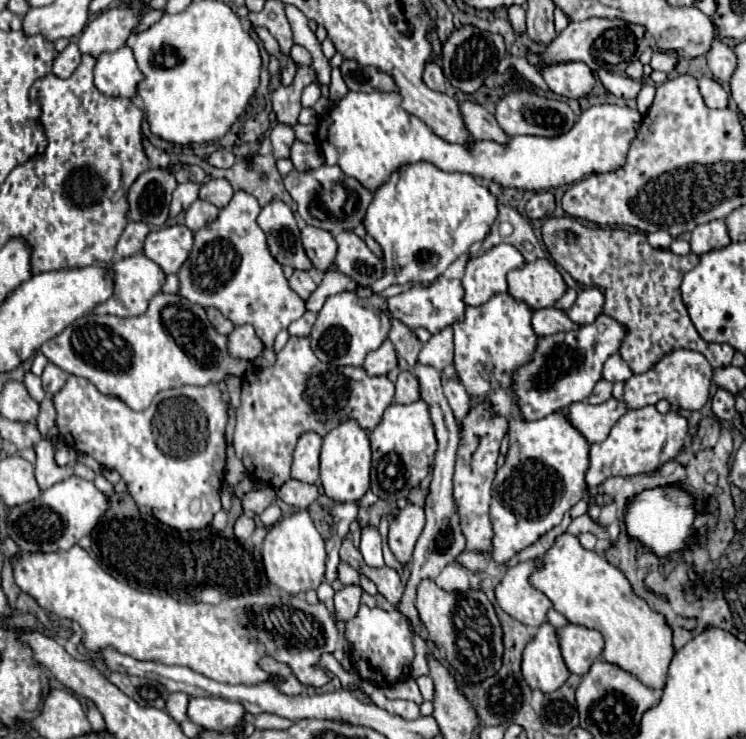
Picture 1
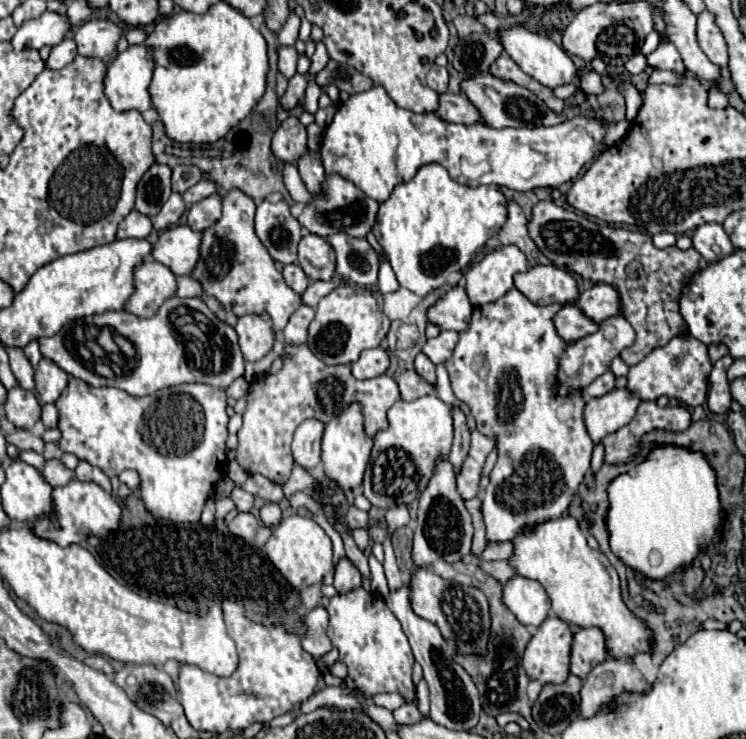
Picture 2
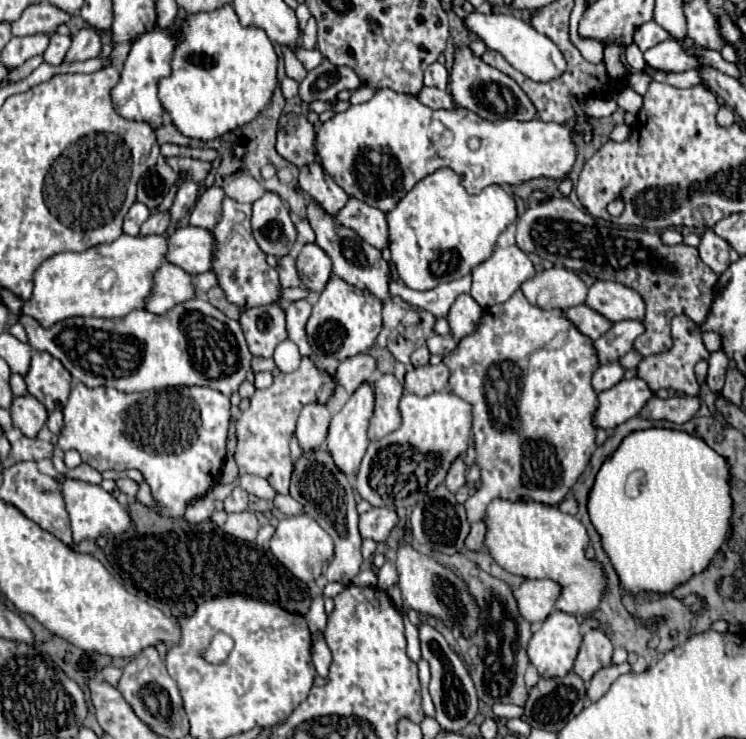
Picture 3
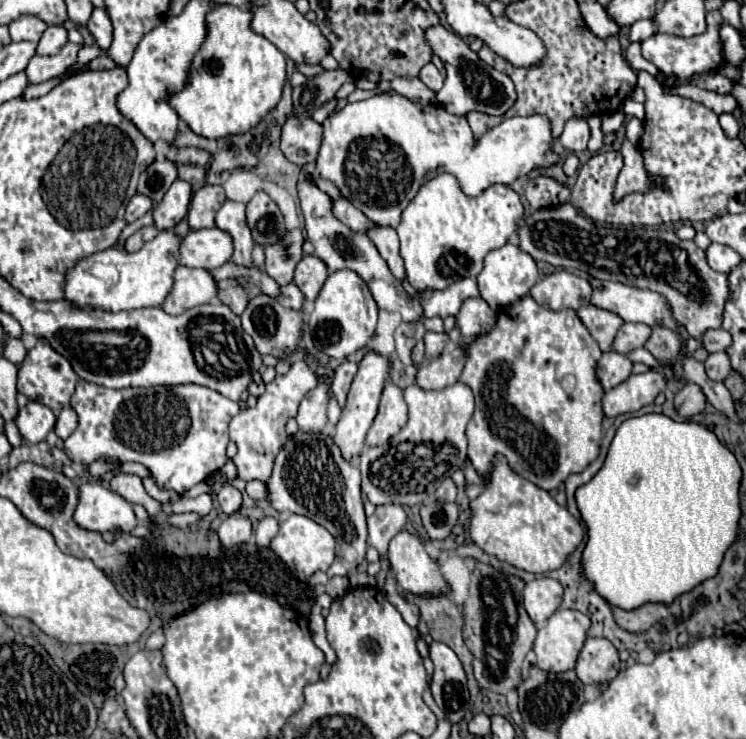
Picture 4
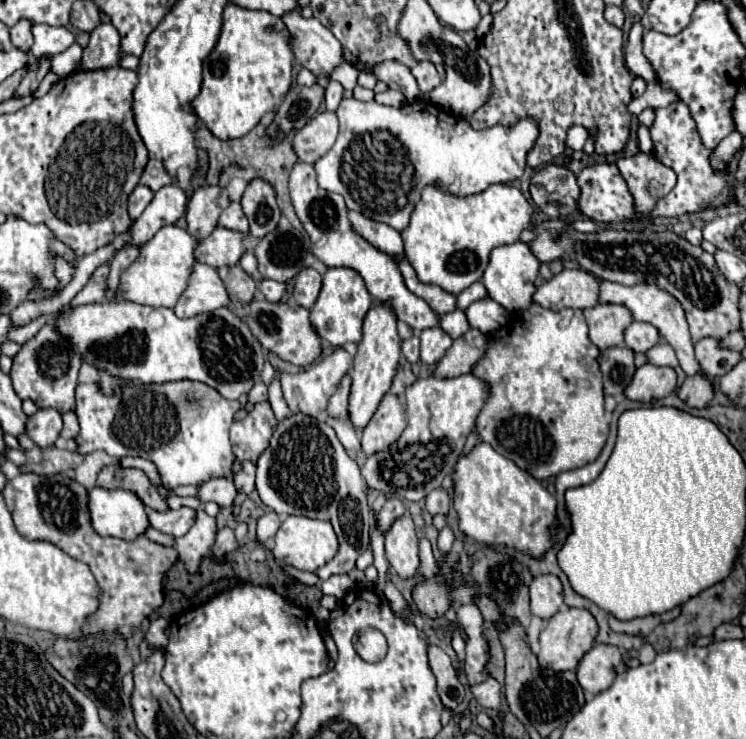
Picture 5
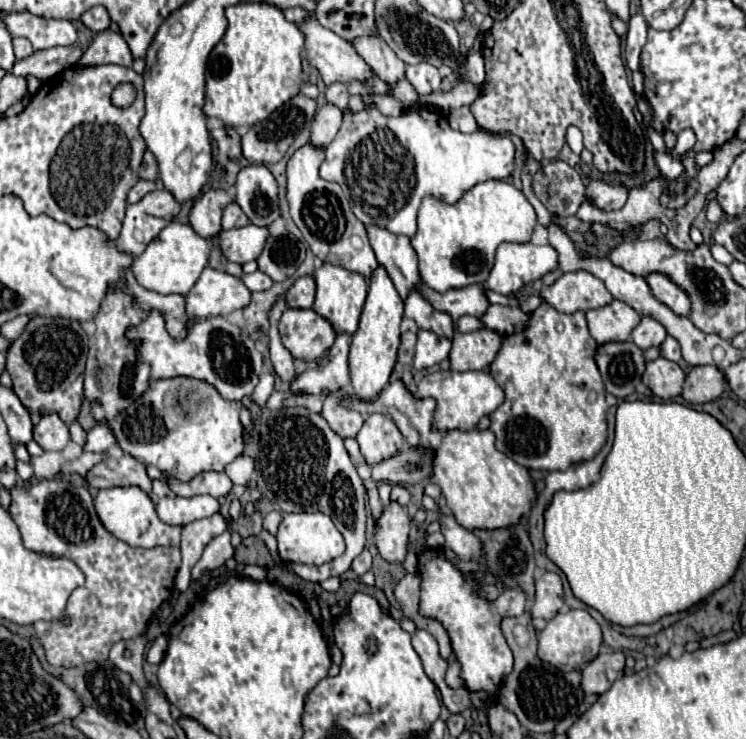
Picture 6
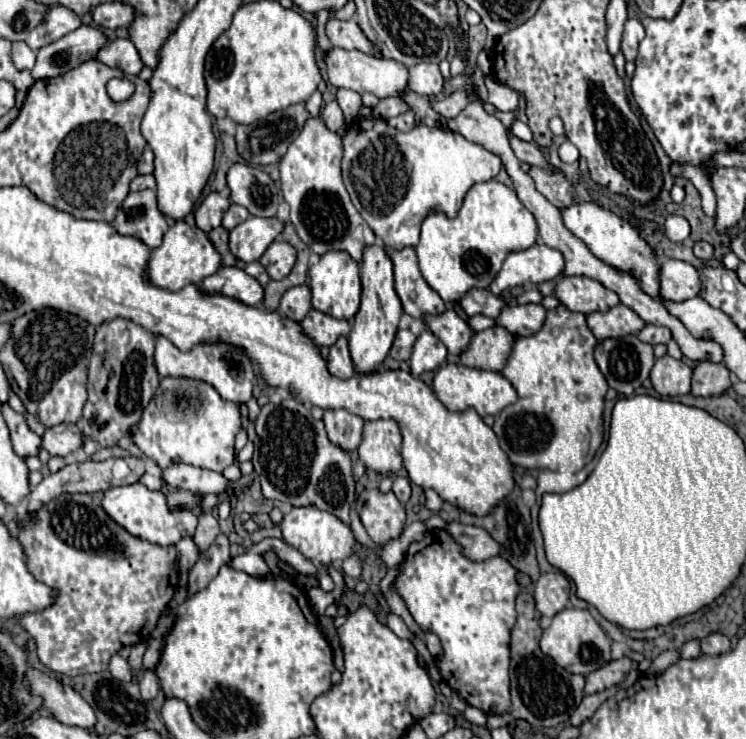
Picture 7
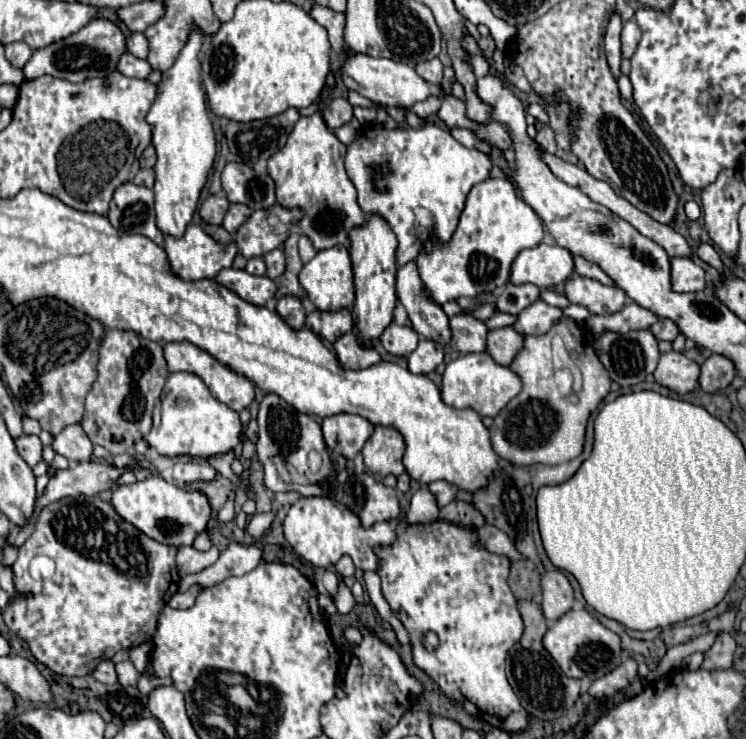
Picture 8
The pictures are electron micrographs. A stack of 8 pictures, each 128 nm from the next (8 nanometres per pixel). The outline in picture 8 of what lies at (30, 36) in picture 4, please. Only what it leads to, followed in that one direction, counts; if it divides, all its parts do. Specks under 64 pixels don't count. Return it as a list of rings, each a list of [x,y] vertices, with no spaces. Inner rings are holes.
[[[12,42],[6,46],[6,58],[10,60],[12,66],[24,68],[28,64],[28,60],[32,58],[32,48],[24,42]]]

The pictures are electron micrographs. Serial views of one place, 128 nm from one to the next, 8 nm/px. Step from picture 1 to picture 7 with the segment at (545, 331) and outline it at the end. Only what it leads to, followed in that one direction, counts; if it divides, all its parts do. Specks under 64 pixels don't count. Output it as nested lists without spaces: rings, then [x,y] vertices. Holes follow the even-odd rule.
[[[618,304],[608,312],[592,312],[586,316],[586,320],[596,340],[622,338],[628,334],[636,334],[640,332],[640,328],[646,326],[646,322],[624,304]]]

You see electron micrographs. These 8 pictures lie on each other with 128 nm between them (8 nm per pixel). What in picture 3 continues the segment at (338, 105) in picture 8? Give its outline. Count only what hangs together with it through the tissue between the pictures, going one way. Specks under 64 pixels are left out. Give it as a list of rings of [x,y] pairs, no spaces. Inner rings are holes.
[[[282,114],[278,124],[276,150],[294,166],[304,166],[314,160],[314,126],[300,114]]]

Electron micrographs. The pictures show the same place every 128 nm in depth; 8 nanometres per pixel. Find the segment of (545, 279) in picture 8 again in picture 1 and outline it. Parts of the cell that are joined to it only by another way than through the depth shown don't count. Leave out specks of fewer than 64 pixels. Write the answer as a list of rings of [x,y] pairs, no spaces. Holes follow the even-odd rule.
[[[498,244],[482,256],[470,258],[462,278],[464,302],[468,306],[482,306],[494,294],[506,292],[506,274],[512,268],[522,268],[522,254],[510,244]]]

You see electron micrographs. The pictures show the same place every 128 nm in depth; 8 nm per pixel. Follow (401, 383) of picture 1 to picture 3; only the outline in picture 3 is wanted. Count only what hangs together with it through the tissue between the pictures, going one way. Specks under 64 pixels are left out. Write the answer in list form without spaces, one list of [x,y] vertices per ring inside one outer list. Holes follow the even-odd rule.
[[[430,364],[428,368],[414,368],[404,378],[404,390],[408,394],[428,396],[432,392],[444,390],[448,386],[448,376],[450,372],[444,364],[438,364],[438,366]]]

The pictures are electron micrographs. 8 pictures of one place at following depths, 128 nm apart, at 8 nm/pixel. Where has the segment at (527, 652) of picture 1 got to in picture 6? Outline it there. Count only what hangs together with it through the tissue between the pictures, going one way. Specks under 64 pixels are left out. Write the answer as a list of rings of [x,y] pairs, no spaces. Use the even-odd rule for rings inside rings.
[[[560,610],[540,632],[538,656],[540,660],[552,664],[562,672],[582,670],[584,664],[588,664],[588,660],[592,660],[600,652],[600,644],[602,644],[600,626],[586,610]]]

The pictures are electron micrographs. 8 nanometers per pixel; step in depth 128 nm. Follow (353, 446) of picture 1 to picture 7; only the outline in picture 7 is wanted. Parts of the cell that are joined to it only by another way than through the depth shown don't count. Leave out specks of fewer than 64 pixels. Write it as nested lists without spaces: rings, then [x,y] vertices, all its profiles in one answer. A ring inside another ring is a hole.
[[[368,246],[364,250],[364,262],[360,266],[360,272],[362,272],[362,306],[354,316],[348,344],[356,374],[374,374],[384,366],[384,358],[392,348],[394,336],[398,332],[398,320],[404,310],[394,290],[392,260],[388,258],[382,246]]]

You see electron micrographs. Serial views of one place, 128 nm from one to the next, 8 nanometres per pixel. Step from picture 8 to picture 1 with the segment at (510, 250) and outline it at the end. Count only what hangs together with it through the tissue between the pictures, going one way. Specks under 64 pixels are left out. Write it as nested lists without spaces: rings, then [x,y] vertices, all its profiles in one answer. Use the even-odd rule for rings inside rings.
[[[416,162],[396,168],[390,178],[374,192],[362,224],[384,252],[384,260],[388,264],[388,276],[382,278],[384,286],[406,282],[428,284],[436,276],[440,276],[460,254],[466,254],[472,242],[482,242],[486,238],[496,214],[496,198],[488,192],[486,186],[478,184],[474,176],[444,172],[434,164]]]

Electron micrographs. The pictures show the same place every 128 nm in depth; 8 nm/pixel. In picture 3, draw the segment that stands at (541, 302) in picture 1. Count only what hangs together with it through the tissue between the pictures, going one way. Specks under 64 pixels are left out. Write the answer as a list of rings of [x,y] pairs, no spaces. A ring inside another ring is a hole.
[[[550,268],[550,270],[542,270],[536,276],[532,276],[530,280],[526,280],[520,290],[524,292],[524,296],[528,298],[530,304],[536,304],[540,292],[548,292],[550,300],[548,306],[550,308],[570,308],[570,306],[578,306],[586,300],[588,288],[586,284],[570,270],[566,268]]]

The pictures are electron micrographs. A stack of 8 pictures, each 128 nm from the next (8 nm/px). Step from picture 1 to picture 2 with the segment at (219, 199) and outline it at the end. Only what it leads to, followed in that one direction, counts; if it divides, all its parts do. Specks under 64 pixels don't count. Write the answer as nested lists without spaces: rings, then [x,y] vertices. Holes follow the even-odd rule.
[[[200,180],[196,186],[192,186],[192,188],[188,188],[184,192],[184,200],[190,206],[190,204],[200,202],[200,200],[212,196],[212,194],[218,194],[218,192],[220,190],[218,190],[218,184],[216,182],[212,182],[212,180]]]

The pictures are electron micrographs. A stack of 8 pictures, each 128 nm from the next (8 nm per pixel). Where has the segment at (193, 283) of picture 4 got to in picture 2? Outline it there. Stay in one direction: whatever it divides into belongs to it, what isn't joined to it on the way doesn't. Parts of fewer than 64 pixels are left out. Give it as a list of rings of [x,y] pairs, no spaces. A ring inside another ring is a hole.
[[[144,260],[134,268],[134,292],[124,310],[140,318],[156,314],[156,308],[176,292],[176,276],[156,260]]]

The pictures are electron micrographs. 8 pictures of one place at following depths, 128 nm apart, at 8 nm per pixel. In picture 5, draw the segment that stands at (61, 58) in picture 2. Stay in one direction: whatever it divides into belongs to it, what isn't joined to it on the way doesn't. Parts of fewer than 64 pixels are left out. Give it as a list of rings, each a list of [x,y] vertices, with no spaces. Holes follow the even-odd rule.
[[[34,24],[32,34],[34,34],[34,46],[30,48],[30,52],[38,58],[40,56],[56,56],[74,44],[72,32],[64,26],[52,28],[46,24]]]

